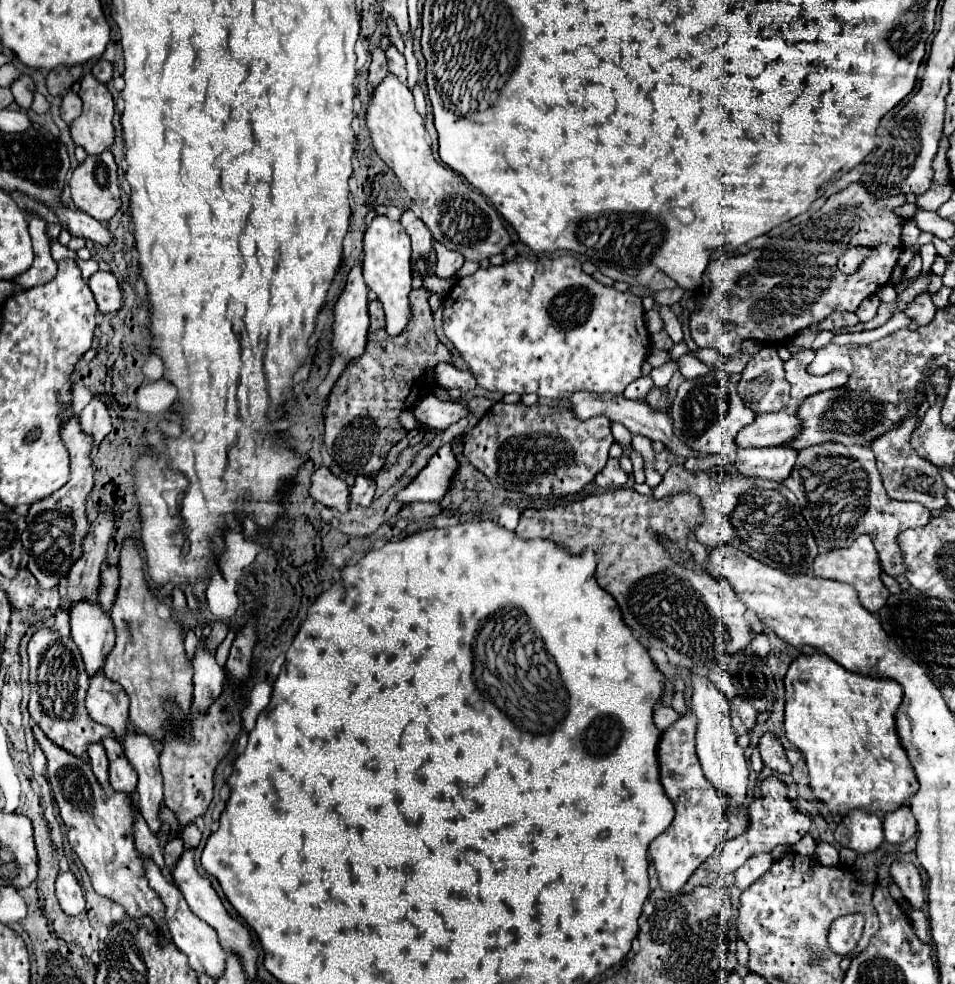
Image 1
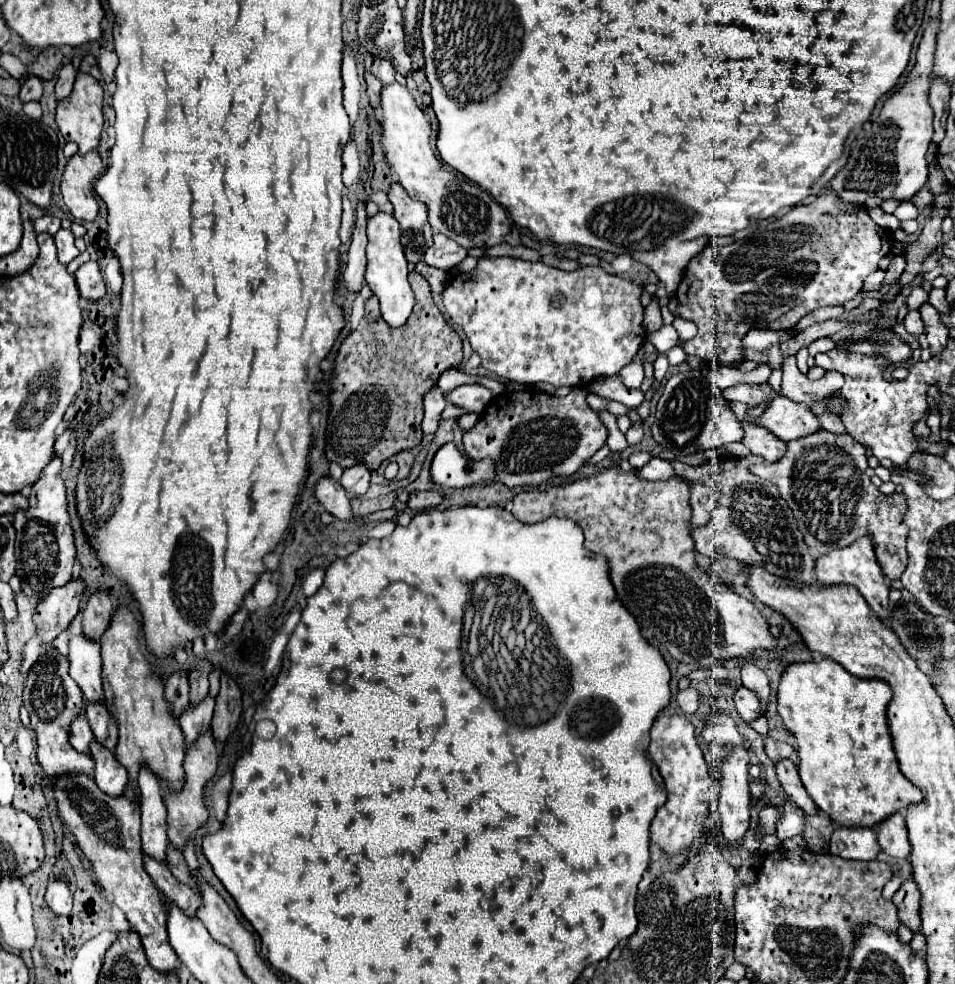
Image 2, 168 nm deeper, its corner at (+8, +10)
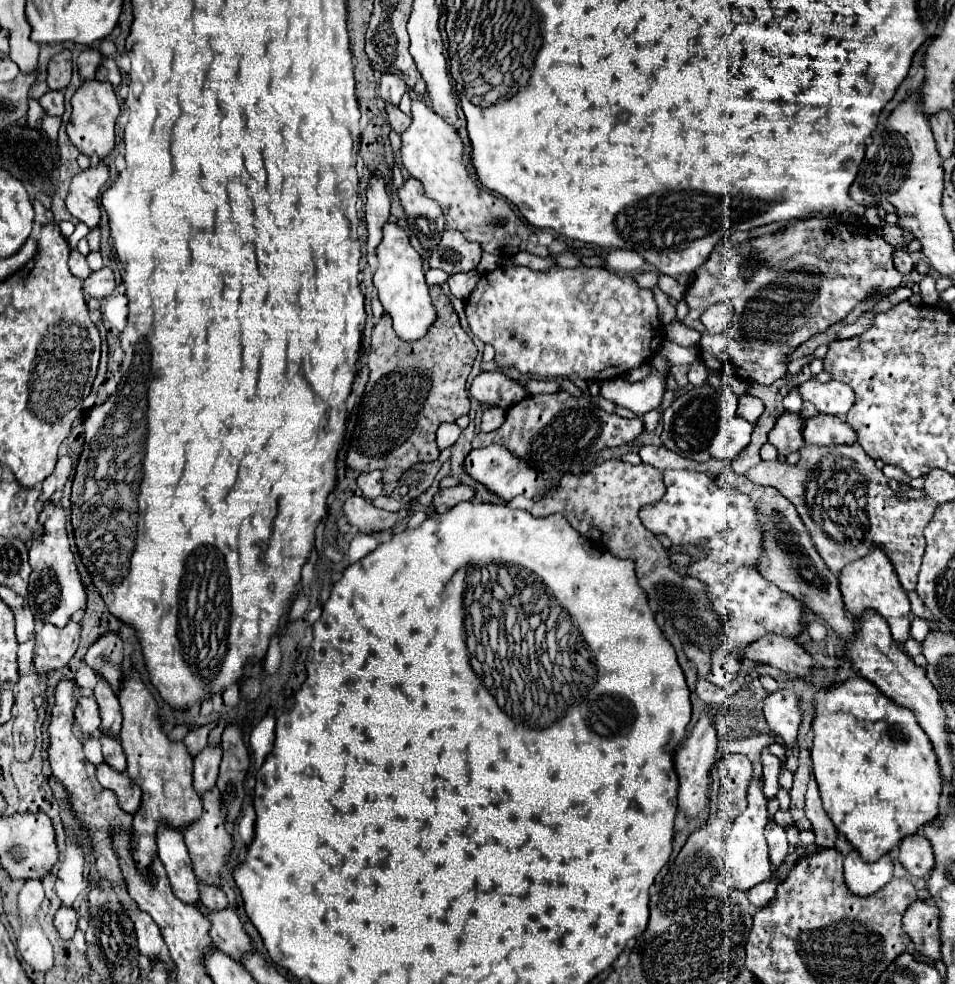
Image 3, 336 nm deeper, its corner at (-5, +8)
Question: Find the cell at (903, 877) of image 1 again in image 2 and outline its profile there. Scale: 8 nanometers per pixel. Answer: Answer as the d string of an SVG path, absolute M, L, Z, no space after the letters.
M906 879L902 883L902 887L894 893L892 901L898 907L900 923L910 927L912 931L920 929L920 915L918 915L918 911L920 911L920 891L918 891L918 885L914 883L914 879Z

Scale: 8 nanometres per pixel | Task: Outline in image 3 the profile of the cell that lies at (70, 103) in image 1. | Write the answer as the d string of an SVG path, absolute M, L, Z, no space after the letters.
M85 49L81 51L79 59L77 59L77 65L79 65L79 75L81 75L81 81L89 81L89 79L95 79L95 71L97 67L101 65L101 53L97 49Z

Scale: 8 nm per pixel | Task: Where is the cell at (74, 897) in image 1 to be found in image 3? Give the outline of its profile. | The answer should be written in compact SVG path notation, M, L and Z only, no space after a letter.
M61 907L53 919L53 925L55 925L55 931L61 939L69 941L73 939L73 933L77 929L77 913L73 907Z

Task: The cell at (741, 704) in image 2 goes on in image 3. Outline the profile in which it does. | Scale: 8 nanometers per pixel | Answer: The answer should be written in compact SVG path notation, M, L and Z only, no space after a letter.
M779 689L763 701L763 715L767 725L783 739L789 751L793 751L791 745L797 741L797 729L801 725L799 701L801 699L791 689Z

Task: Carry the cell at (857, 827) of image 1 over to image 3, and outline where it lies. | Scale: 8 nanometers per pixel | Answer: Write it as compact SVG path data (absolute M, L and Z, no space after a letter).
M851 851L845 857L845 883L851 893L857 897L869 897L887 885L893 879L893 863L889 855L883 855L879 861L863 863L859 853Z

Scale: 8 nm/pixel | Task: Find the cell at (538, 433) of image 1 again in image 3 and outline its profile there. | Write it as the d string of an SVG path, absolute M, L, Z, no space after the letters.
M567 391L553 395L529 395L521 403L507 409L505 423L491 433L477 433L471 441L473 449L499 443L515 453L519 459L527 461L535 469L551 475L551 471L561 471L573 463L581 463L593 453L605 447L617 447L633 441L643 431L643 419L623 419L617 413L607 413L595 407L583 397L573 397Z

